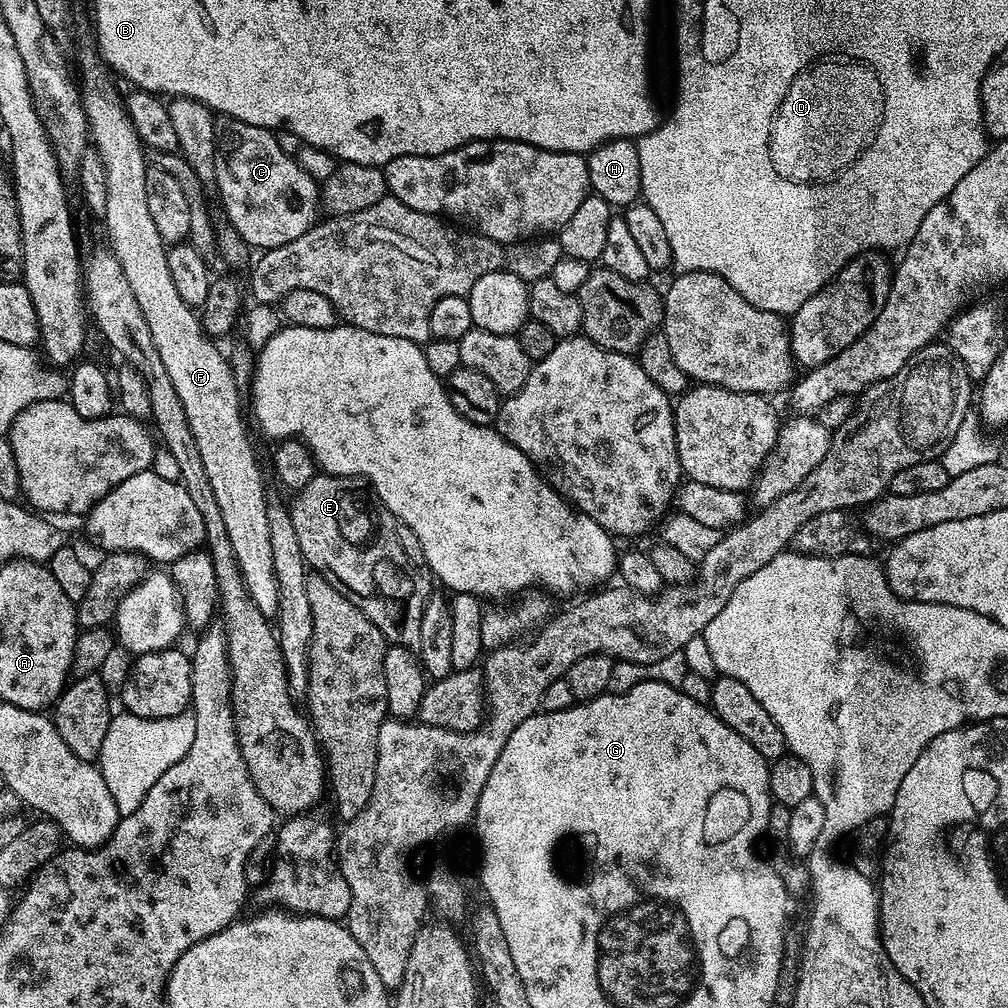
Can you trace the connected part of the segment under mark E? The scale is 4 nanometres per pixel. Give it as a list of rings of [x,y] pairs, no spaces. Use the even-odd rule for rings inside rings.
[[[327,474],[313,475],[312,479],[304,488],[299,489],[295,493],[296,501],[293,502],[292,508],[290,507],[290,515],[292,517],[292,526],[294,534],[298,540],[300,553],[304,555],[305,565],[309,569],[315,570],[319,575],[327,578],[334,590],[342,593],[354,607],[362,614],[366,614],[368,621],[375,626],[385,638],[385,641],[392,646],[416,646],[420,642],[420,623],[424,614],[424,607],[426,601],[429,599],[427,588],[428,580],[430,581],[430,573],[424,563],[424,555],[418,546],[418,542],[414,538],[414,534],[409,528],[402,523],[402,521],[390,511],[389,508],[381,506],[367,491],[363,492],[360,488],[355,488],[353,481],[346,476],[329,476]]]

